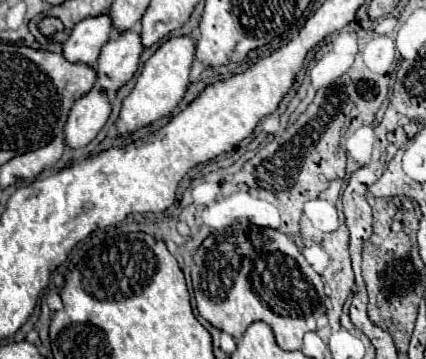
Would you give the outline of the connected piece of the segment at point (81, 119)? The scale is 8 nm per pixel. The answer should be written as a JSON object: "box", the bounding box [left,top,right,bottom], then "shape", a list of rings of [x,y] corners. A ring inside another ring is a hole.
{"box":[65,87,111,147],"shape":[[[93,87],[79,101],[75,101],[67,125],[65,125],[65,141],[69,147],[85,147],[105,125],[111,113],[109,95],[103,89]]]}

